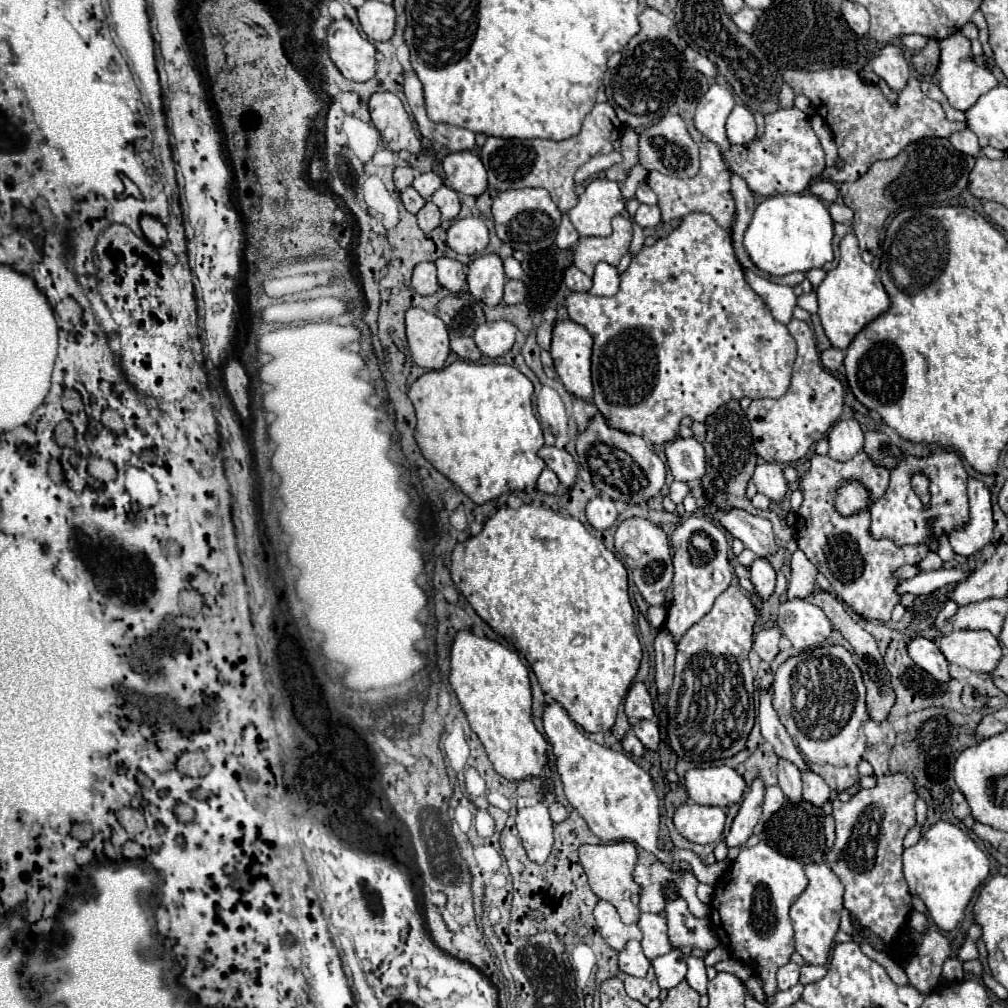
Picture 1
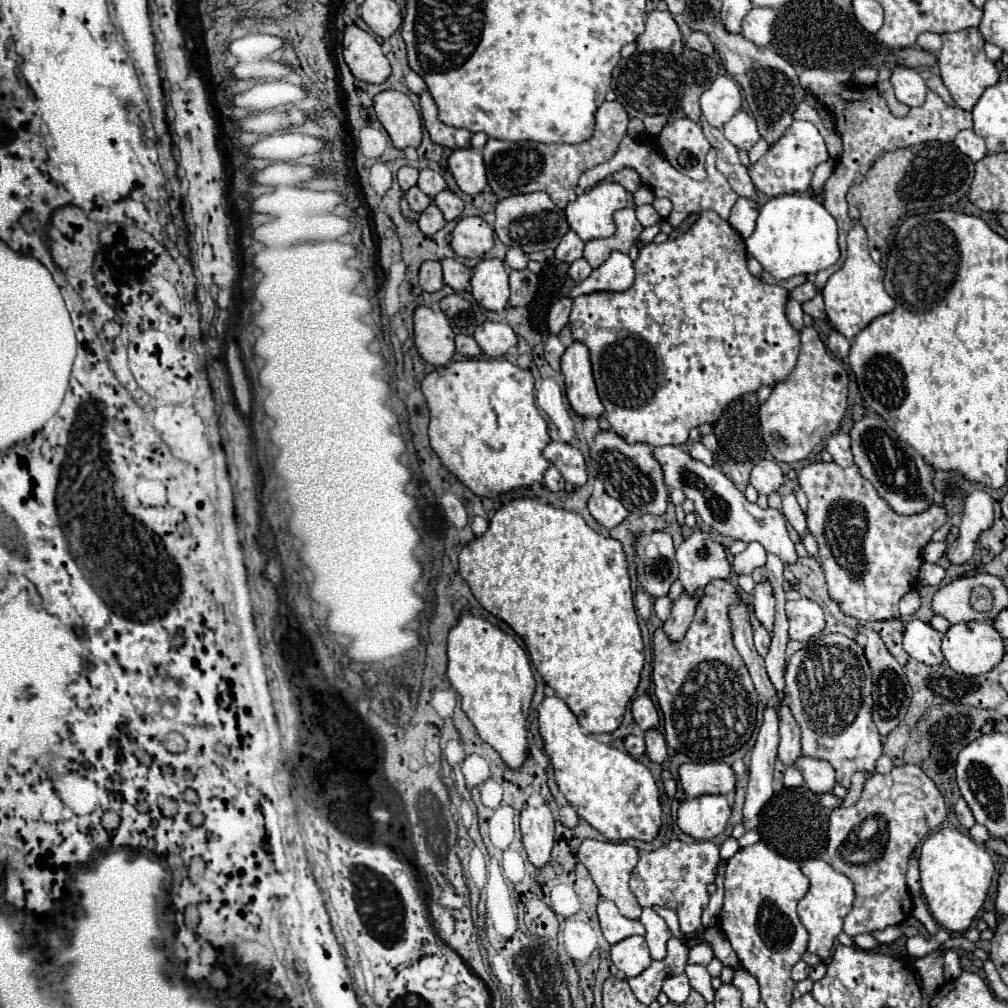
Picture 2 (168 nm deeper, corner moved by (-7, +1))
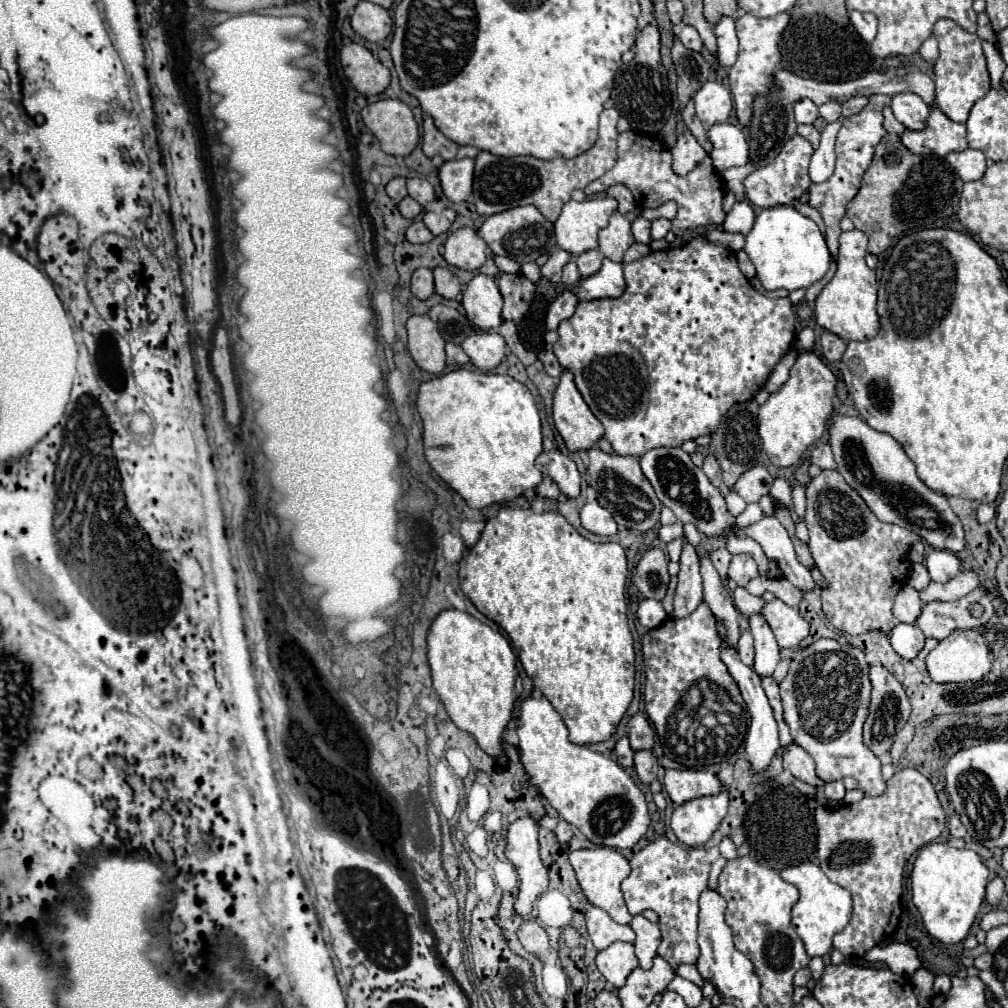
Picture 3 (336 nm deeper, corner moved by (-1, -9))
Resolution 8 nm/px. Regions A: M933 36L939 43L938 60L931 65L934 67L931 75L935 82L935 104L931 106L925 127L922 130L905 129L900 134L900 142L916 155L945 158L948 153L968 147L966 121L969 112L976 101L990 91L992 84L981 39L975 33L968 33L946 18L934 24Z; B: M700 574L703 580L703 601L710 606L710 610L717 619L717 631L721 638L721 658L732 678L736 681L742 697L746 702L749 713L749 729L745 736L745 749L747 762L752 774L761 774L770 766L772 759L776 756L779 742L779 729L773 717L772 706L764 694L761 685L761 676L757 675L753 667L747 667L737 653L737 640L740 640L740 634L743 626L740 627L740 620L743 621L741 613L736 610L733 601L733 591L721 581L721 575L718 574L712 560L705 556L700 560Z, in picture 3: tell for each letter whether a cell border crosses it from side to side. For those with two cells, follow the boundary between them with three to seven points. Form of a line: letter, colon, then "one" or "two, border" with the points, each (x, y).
A: two, border (934, 105), (955, 122), (965, 124)
B: two, border (717, 622), (720, 622), (724, 628), (724, 641), (726, 644), (736, 650)

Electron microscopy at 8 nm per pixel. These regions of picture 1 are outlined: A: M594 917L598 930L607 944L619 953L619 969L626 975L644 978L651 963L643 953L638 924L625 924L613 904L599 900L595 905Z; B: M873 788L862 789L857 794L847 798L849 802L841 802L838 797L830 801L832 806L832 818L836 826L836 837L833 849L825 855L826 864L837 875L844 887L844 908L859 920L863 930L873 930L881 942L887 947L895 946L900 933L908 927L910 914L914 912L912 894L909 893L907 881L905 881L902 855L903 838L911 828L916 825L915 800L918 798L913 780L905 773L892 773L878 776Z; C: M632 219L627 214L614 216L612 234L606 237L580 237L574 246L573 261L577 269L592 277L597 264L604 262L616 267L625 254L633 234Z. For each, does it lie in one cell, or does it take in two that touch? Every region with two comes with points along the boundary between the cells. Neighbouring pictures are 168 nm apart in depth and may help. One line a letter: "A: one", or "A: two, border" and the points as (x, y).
A: two, border (639, 941), (632, 938), (618, 952)
B: one
C: one

